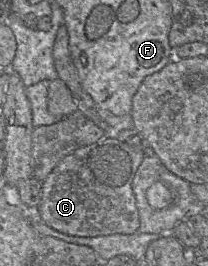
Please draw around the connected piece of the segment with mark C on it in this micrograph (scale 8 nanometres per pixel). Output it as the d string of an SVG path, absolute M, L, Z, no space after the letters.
M111 137L78 148L62 158L42 183L42 199L35 214L51 228L72 236L138 232L140 220L132 181L144 157L143 150Z

